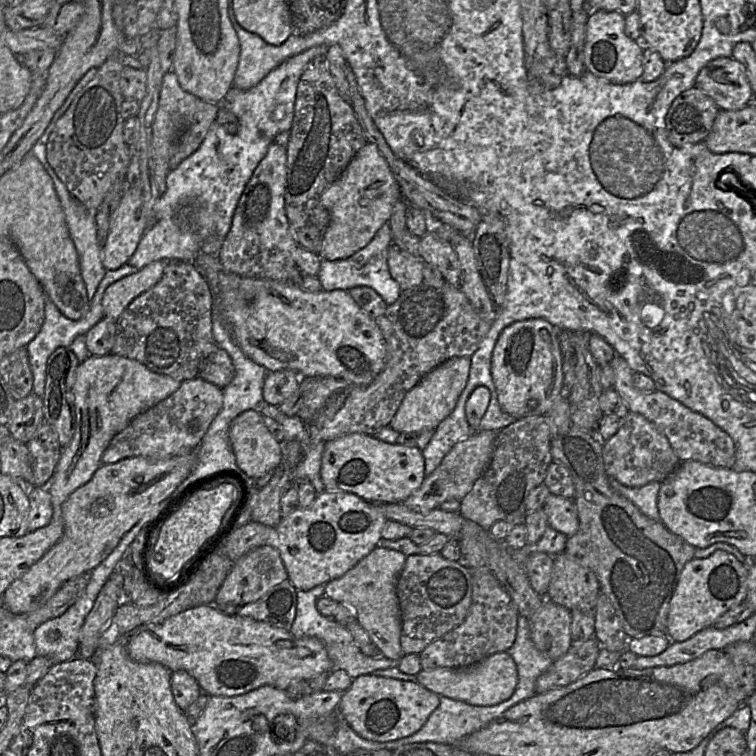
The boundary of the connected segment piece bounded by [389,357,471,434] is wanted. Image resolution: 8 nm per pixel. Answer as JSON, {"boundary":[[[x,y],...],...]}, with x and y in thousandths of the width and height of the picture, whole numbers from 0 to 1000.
{"boundary":[[[607,472],[587,479],[566,493],[536,522],[515,565],[528,573],[557,574],[562,569],[575,569],[601,542],[618,508],[622,483],[623,472]]]}

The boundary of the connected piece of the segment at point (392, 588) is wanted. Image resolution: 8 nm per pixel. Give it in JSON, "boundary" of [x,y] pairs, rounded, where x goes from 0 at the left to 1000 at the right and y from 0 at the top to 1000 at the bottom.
{"boundary":[[[497,722],[454,762],[429,774],[430,788],[466,803],[471,821],[487,837],[503,866],[521,874],[533,868],[529,852],[532,819],[524,774],[536,742],[532,730]]]}

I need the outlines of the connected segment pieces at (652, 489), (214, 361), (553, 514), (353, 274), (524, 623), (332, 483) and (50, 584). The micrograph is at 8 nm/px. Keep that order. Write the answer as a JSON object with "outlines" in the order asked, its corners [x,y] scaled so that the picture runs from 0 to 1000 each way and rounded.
{"outlines":[[[[806,632],[808,643],[813,649],[839,665],[857,685],[873,689],[869,661],[874,639],[860,638],[848,644],[831,644],[812,632]]],[[[292,460],[276,468],[265,481],[262,499],[298,513],[311,497],[311,485],[304,471]]],[[[728,653],[717,671],[725,684],[725,694],[755,710],[766,701],[763,671],[758,661]]],[[[513,294],[504,299],[491,320],[471,333],[464,340],[455,344],[433,345],[425,344],[419,368],[429,385],[455,384],[467,380],[484,378],[497,385],[512,403],[520,402],[528,393],[528,376],[520,370],[513,354],[513,329],[520,321],[517,300]]],[[[685,815],[681,849],[671,864],[679,870],[685,886],[685,903],[679,919],[664,930],[675,929],[675,935],[693,927],[708,917],[710,897],[725,886],[731,873],[714,862],[701,843],[700,820]]],[[[466,573],[433,583],[423,630],[430,648],[456,649],[501,667],[533,665],[562,634],[560,598],[550,590],[511,586],[495,575]]],[[[257,601],[212,608],[172,604],[151,614],[135,614],[120,635],[82,667],[85,704],[81,713],[5,783],[5,804],[21,813],[44,810],[87,769],[120,758],[193,677],[225,657],[250,630],[255,615]]]]}

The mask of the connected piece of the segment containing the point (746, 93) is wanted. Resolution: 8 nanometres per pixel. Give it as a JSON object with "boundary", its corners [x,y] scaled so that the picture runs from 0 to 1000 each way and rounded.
{"boundary":[[[968,74],[937,82],[926,93],[919,114],[940,128],[951,144],[978,146],[996,134],[984,89]]]}

